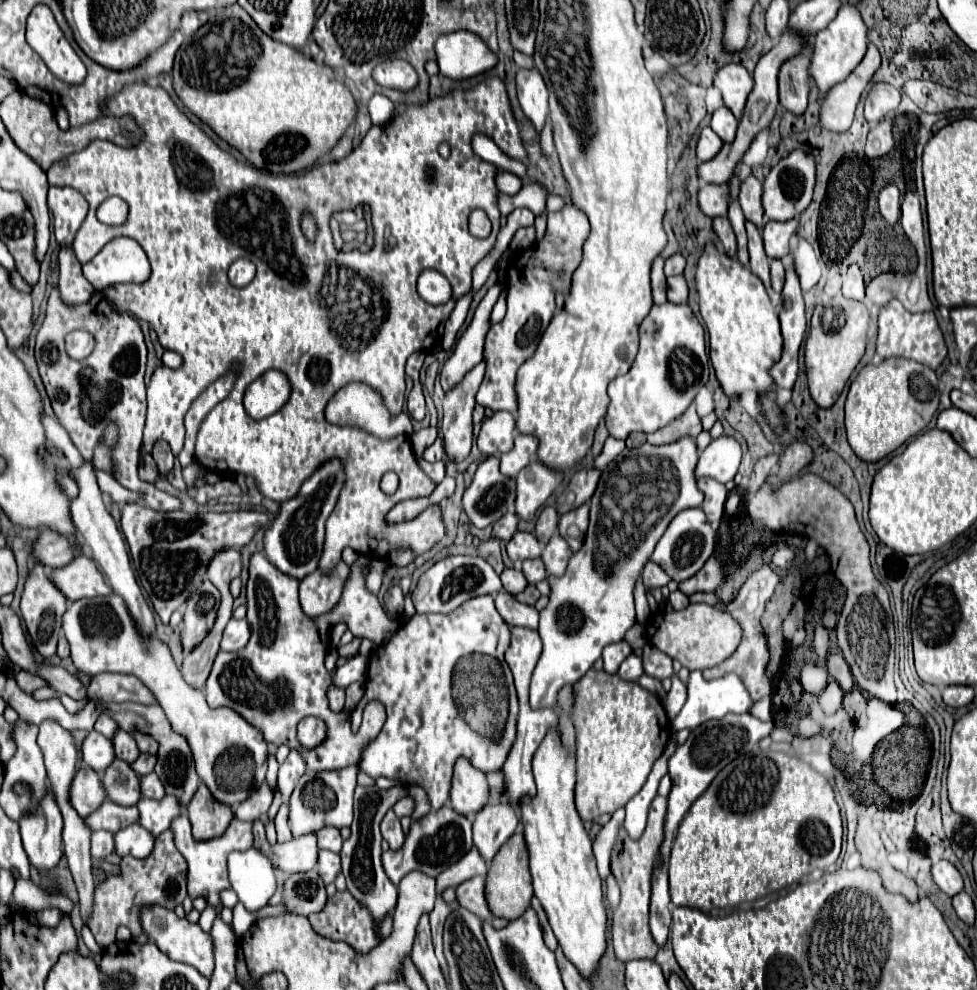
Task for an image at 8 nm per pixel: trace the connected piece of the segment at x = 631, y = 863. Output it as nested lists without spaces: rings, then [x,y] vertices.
[[[656,795],[650,811],[648,811],[648,823],[640,839],[630,839],[626,835],[626,829],[620,825],[618,839],[612,847],[612,857],[610,857],[610,867],[612,875],[616,877],[620,891],[622,891],[622,901],[618,909],[612,915],[612,925],[610,925],[610,935],[612,935],[612,945],[618,961],[634,961],[634,959],[654,959],[658,945],[654,943],[648,927],[648,905],[650,905],[650,887],[652,887],[652,873],[658,861],[658,847],[662,845],[662,827],[666,819],[666,797]]]

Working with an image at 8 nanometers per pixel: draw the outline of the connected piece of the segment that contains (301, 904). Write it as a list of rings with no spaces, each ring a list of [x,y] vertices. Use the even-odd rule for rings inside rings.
[[[316,871],[294,873],[284,881],[284,905],[286,911],[292,915],[318,913],[326,905],[326,891],[320,875]]]

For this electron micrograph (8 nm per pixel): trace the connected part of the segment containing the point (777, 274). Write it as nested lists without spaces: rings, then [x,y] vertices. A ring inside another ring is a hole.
[[[774,259],[772,263],[770,263],[770,277],[772,277],[772,289],[774,289],[774,293],[780,293],[782,291],[782,287],[784,287],[784,265],[782,265],[782,261],[778,261],[778,259]]]

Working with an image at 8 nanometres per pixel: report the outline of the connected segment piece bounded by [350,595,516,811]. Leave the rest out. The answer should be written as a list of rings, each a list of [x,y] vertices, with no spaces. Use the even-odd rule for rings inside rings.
[[[480,595],[480,597],[468,599],[458,609],[454,609],[446,615],[426,613],[426,615],[414,615],[412,619],[408,619],[392,635],[392,639],[386,645],[374,649],[374,653],[370,657],[372,661],[368,667],[364,697],[360,699],[360,703],[356,705],[356,709],[350,715],[354,733],[358,733],[358,729],[360,729],[362,711],[364,711],[366,703],[370,703],[374,699],[380,701],[386,707],[386,715],[388,715],[378,737],[372,739],[362,751],[362,757],[358,763],[360,771],[364,771],[366,775],[370,775],[374,779],[384,775],[390,779],[398,779],[404,785],[406,783],[422,785],[432,803],[432,811],[438,811],[448,801],[452,767],[458,757],[468,757],[472,761],[472,765],[484,773],[500,771],[500,767],[504,765],[504,761],[514,745],[516,727],[506,727],[506,731],[502,731],[502,735],[498,739],[486,739],[486,735],[474,735],[474,731],[470,731],[470,727],[466,727],[466,723],[462,723],[462,713],[458,711],[458,707],[454,707],[454,697],[450,695],[450,671],[454,671],[454,663],[458,663],[458,659],[462,655],[470,655],[470,651],[482,651],[482,655],[494,655],[496,659],[502,661],[502,655],[508,649],[508,643],[510,643],[510,629],[504,623],[504,619],[500,617],[500,613],[496,611],[492,595]]]

